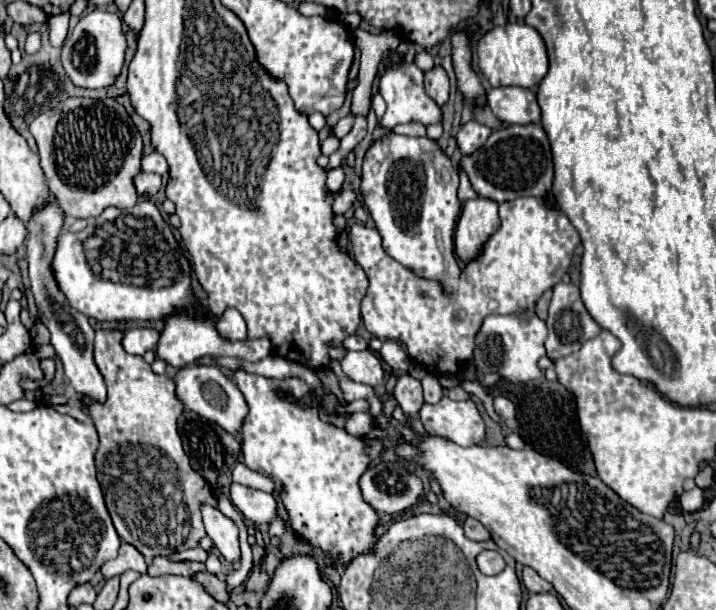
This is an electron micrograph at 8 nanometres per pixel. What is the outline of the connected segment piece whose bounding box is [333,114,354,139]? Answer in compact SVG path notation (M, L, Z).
M349 114L348 116L343 118L342 123L337 123L337 125L334 127L333 132L334 135L338 139L342 139L353 127L354 124L354 115Z

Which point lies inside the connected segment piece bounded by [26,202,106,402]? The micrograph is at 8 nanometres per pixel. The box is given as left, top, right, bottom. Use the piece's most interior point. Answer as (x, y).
(72, 337)

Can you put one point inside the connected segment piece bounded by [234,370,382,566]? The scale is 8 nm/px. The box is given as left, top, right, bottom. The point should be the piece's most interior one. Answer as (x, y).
(316, 467)

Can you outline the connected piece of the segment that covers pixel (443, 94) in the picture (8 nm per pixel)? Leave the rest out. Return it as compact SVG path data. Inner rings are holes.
M434 66L432 70L424 72L424 88L426 88L426 94L432 100L436 100L436 104L444 106L444 102L448 100L448 90L450 90L446 70L442 66Z

